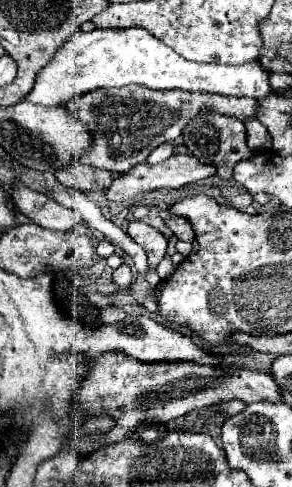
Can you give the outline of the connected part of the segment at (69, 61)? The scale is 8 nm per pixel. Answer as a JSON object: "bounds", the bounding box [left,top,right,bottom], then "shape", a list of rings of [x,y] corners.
{"bounds":[28,28,270,106],"shape":[[[142,28],[128,30],[94,30],[94,32],[78,32],[72,36],[50,60],[46,68],[42,68],[40,76],[32,92],[28,94],[30,102],[44,106],[64,106],[74,96],[96,88],[114,88],[142,84],[152,90],[198,90],[222,96],[248,96],[262,100],[270,92],[268,72],[259,62],[247,62],[240,65],[196,64],[184,60],[172,48],[164,46],[152,34]]]}

